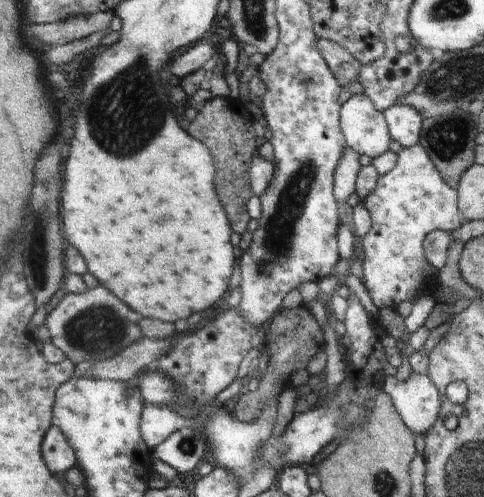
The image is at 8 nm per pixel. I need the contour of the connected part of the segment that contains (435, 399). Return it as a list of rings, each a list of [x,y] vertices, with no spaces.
[[[412,372],[406,380],[397,380],[388,375],[381,388],[392,397],[399,415],[417,435],[426,436],[442,416],[443,396],[429,376]]]

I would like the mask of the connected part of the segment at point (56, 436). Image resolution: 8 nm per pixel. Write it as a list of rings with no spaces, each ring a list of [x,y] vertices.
[[[54,424],[51,431],[47,434],[43,448],[46,460],[48,460],[50,468],[56,474],[64,474],[64,472],[73,469],[79,463],[76,449],[56,424]]]

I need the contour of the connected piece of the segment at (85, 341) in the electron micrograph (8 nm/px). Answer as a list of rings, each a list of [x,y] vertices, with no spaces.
[[[98,286],[85,293],[66,294],[60,304],[48,313],[45,324],[49,327],[55,346],[79,365],[87,360],[110,360],[139,343],[146,337],[140,320],[142,314],[134,312],[112,290]]]

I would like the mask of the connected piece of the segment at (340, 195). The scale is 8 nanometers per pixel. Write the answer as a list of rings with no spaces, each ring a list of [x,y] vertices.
[[[348,145],[343,148],[342,156],[336,165],[336,176],[334,176],[336,200],[346,202],[348,196],[355,192],[356,176],[361,168],[359,157],[360,155]]]

